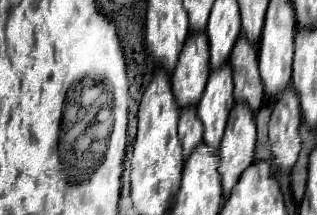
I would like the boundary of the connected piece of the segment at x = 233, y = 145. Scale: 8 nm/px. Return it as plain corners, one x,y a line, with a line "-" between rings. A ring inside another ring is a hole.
238,102
228,118
228,130
224,132
224,142
220,144
220,176
224,198
230,196
234,184
240,180
240,174
254,162
256,148
256,124
254,116

